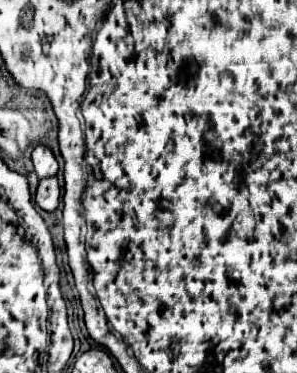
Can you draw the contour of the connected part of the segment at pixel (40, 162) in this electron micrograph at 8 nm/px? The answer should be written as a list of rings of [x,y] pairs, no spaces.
[[[36,146],[34,152],[32,152],[32,164],[34,164],[34,172],[36,176],[42,180],[42,178],[50,178],[58,172],[58,162],[52,154],[50,148],[46,146]]]

